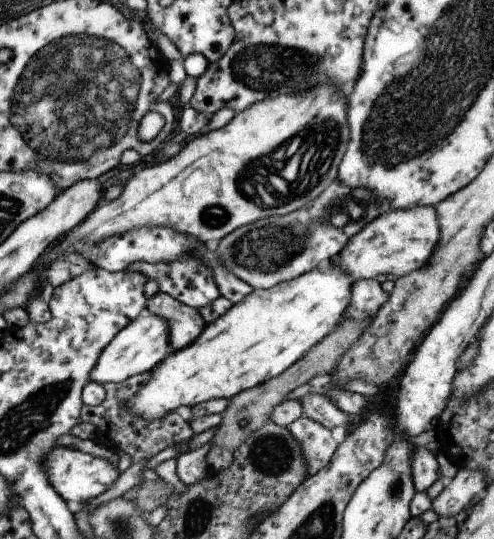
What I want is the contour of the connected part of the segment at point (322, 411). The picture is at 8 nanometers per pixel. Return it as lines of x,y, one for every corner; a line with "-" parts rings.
307,393
301,397
303,415
314,421
320,422
326,429
344,426
346,429
351,424
351,416
339,410
325,394

